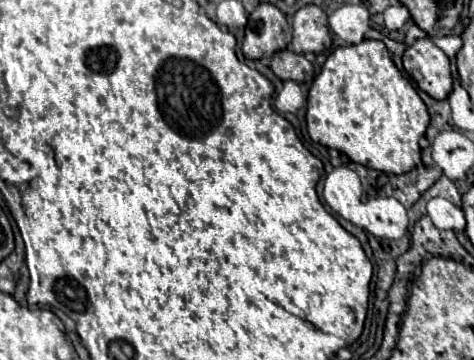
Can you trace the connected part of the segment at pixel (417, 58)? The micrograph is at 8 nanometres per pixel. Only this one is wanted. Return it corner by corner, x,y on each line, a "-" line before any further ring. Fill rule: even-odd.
430,37
416,39
402,55
406,73
434,99
446,99
452,91
452,73
446,53

